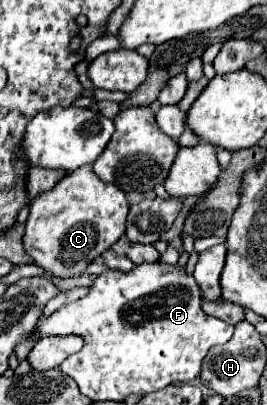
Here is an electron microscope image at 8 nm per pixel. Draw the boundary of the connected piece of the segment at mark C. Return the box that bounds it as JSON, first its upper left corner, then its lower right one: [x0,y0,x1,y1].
[23,165,129,277]

